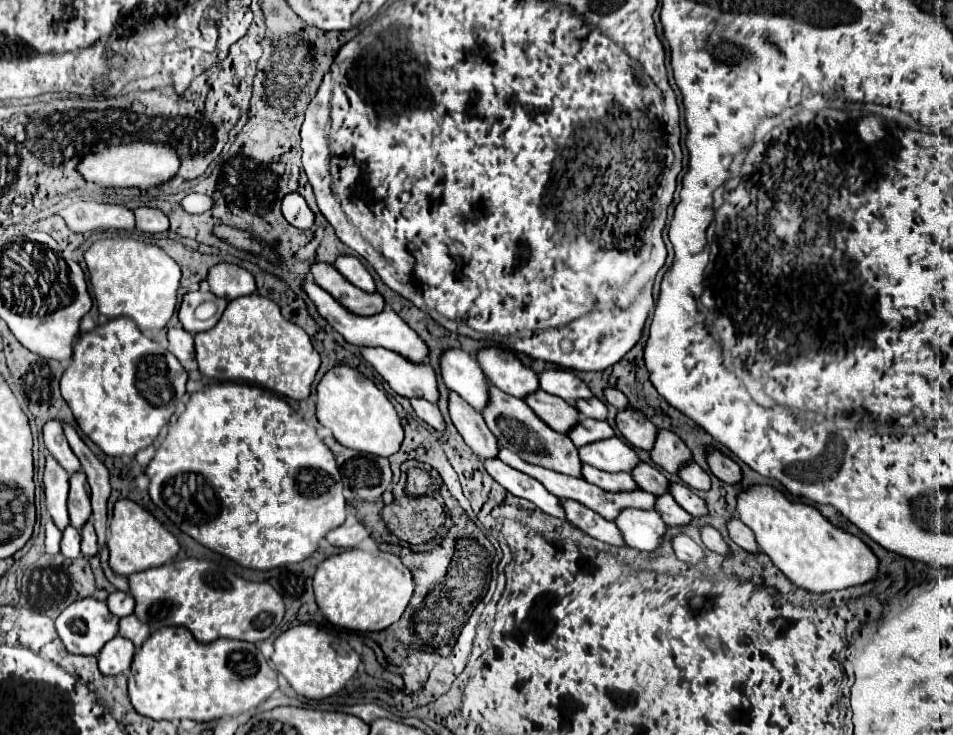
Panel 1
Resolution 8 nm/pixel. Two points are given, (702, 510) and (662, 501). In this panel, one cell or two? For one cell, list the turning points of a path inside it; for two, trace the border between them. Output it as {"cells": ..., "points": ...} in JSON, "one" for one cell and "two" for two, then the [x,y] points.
{"cells":"two","points":[[668,493],[671,494],[673,498],[675,498],[675,500],[679,503],[680,507],[683,507],[689,514],[691,514],[691,516],[694,517]]}

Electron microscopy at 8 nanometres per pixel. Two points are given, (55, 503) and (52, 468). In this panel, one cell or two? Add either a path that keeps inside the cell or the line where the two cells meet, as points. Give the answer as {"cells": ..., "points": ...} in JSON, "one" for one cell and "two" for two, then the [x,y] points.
{"cells":"one","points":[[51,486]]}

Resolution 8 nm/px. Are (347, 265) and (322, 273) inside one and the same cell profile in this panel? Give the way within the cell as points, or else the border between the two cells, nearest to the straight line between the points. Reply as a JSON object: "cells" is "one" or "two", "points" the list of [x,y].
{"cells":"two","points":[[334,265],[357,288],[368,293],[375,293],[376,291]]}

